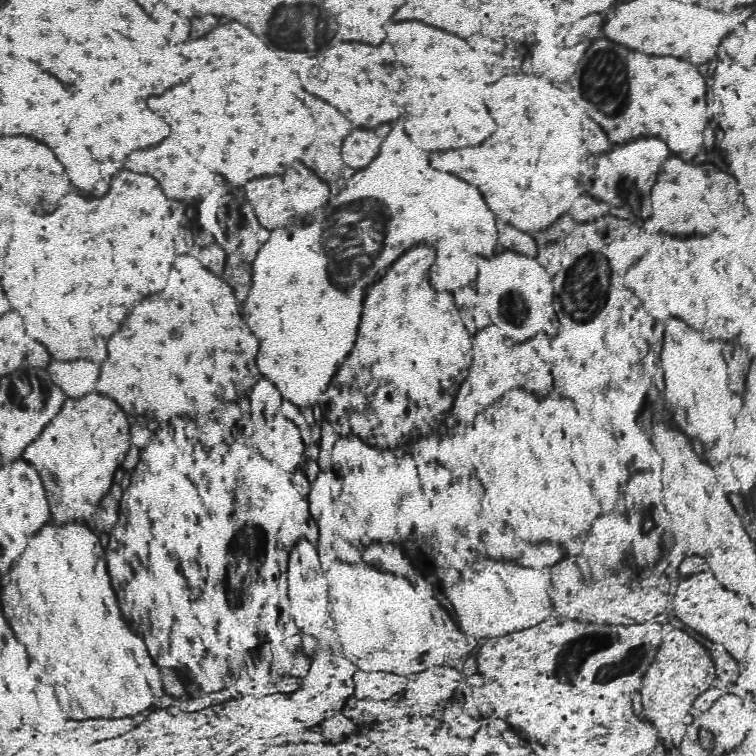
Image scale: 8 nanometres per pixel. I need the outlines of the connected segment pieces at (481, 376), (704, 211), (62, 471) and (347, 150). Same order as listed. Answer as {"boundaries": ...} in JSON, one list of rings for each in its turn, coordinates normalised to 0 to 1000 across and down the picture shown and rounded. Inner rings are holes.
{"boundaries":[[[[648,430],[624,446],[624,456],[627,456],[624,459],[627,480],[601,528],[601,544],[603,544],[606,557],[624,560],[640,541],[646,541],[646,536],[651,536],[651,530],[661,530],[661,525],[667,525],[667,520],[672,520],[677,515],[693,512],[693,515],[709,517],[709,520],[722,520],[722,515],[725,515],[725,520],[730,517],[733,499],[730,499],[728,483],[709,467],[709,462],[704,459],[701,451],[690,454],[690,456],[672,451],[672,446],[667,446],[661,440],[661,435],[656,435],[656,430]],[[688,475],[701,475],[704,491],[690,493],[685,488]]],[[[886,208],[878,218],[878,229],[862,250],[862,290],[873,308],[892,313],[937,311],[942,306],[963,311],[971,303],[974,290],[981,287],[979,266],[981,253],[971,231],[950,224],[944,216],[915,218],[899,208]]],[[[135,520],[87,528],[79,546],[32,597],[32,610],[37,610],[53,626],[61,642],[69,692],[119,689],[132,660],[143,652],[151,623],[164,610],[169,591],[169,549],[159,541],[159,536],[153,536],[153,530]]],[[[468,171],[455,187],[455,216],[468,226],[481,224],[503,202],[505,184],[495,171]]]]}

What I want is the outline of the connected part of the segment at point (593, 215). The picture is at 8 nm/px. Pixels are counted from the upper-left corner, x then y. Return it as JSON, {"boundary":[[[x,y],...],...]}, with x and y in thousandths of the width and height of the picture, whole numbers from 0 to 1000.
{"boundary":[[[770,258],[759,266],[757,276],[754,276],[754,284],[767,292],[767,295],[775,295],[775,292],[786,292],[786,290],[794,290],[799,284],[807,282],[807,271],[799,269],[799,266],[791,266],[780,258]]]}

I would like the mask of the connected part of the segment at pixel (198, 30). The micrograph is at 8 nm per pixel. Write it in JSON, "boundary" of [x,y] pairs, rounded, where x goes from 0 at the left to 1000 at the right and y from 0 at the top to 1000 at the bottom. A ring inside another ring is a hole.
{"boundary":[[[283,20],[262,22],[262,25],[254,25],[254,30],[257,30],[257,44],[262,49],[270,49],[270,46],[275,46],[288,33],[288,22],[283,22]]]}

